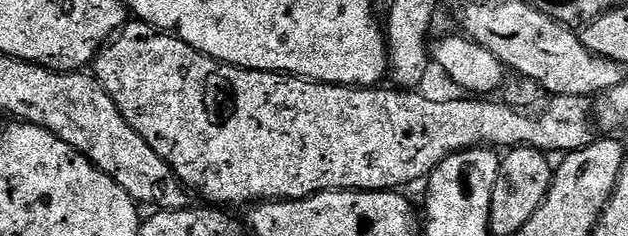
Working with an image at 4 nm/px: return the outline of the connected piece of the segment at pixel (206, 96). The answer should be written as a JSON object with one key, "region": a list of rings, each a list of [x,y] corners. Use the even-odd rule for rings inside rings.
{"region":[[[137,19],[123,25],[113,40],[99,49],[98,56],[92,62],[92,73],[102,90],[112,99],[112,103],[116,105],[120,115],[134,129],[139,139],[163,162],[166,169],[191,194],[193,194],[192,192],[199,193],[206,200],[203,202],[214,207],[246,204],[249,206],[251,203],[264,201],[299,201],[305,197],[311,197],[313,193],[336,191],[337,189],[353,189],[359,193],[398,191],[406,187],[402,185],[410,185],[413,181],[420,180],[419,182],[421,182],[423,179],[429,178],[430,172],[443,159],[451,157],[453,153],[460,153],[463,149],[493,147],[498,151],[506,151],[511,147],[529,147],[549,151],[551,154],[565,155],[576,152],[578,149],[584,149],[596,140],[596,125],[592,120],[592,101],[588,97],[551,96],[541,107],[533,111],[523,111],[514,108],[513,105],[499,103],[497,100],[494,102],[494,99],[429,101],[428,98],[421,97],[421,92],[397,91],[392,87],[359,89],[348,85],[322,85],[318,81],[304,81],[300,77],[280,73],[261,73],[255,69],[237,69],[234,65],[223,65],[210,57],[205,57],[203,53],[196,51],[179,37],[156,30],[151,25],[145,25]]]}

